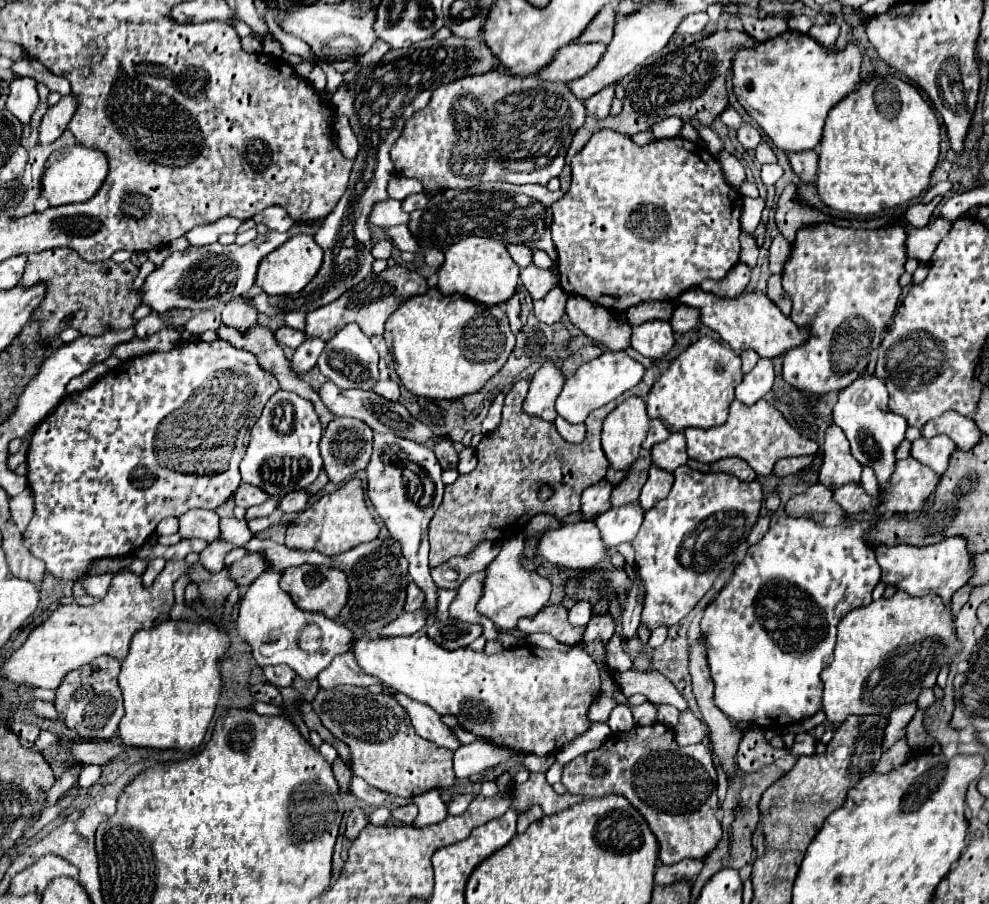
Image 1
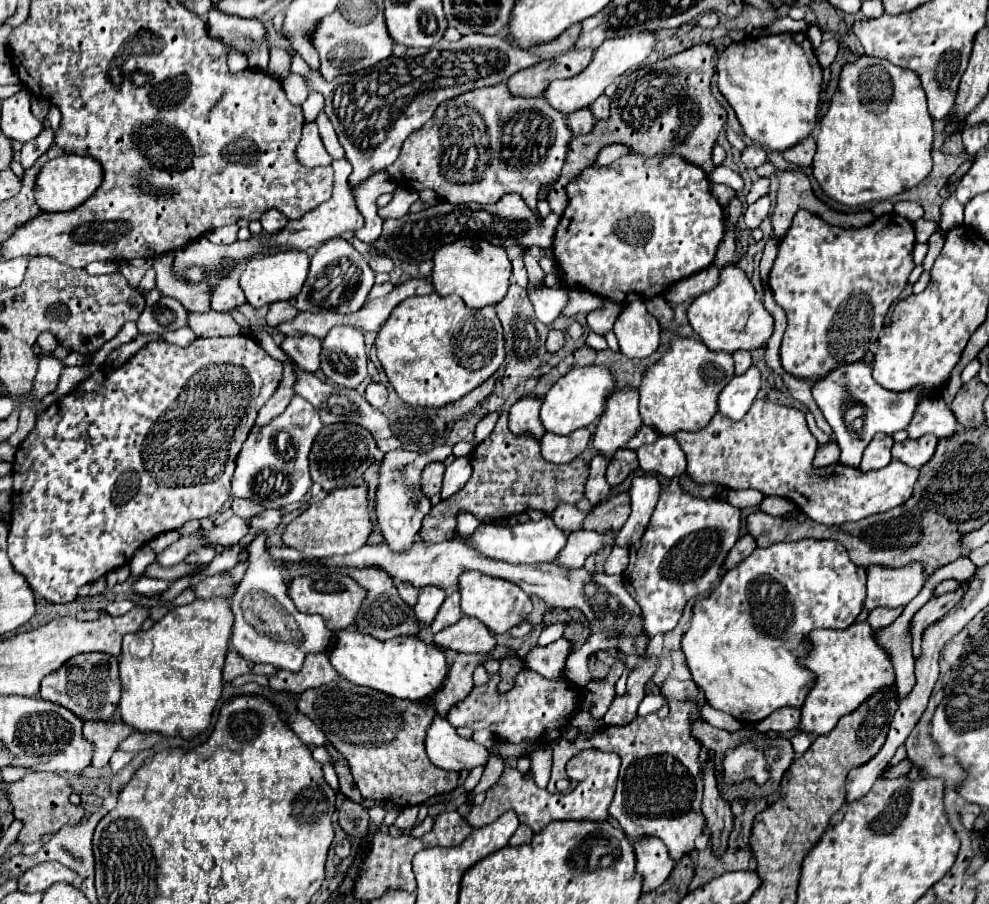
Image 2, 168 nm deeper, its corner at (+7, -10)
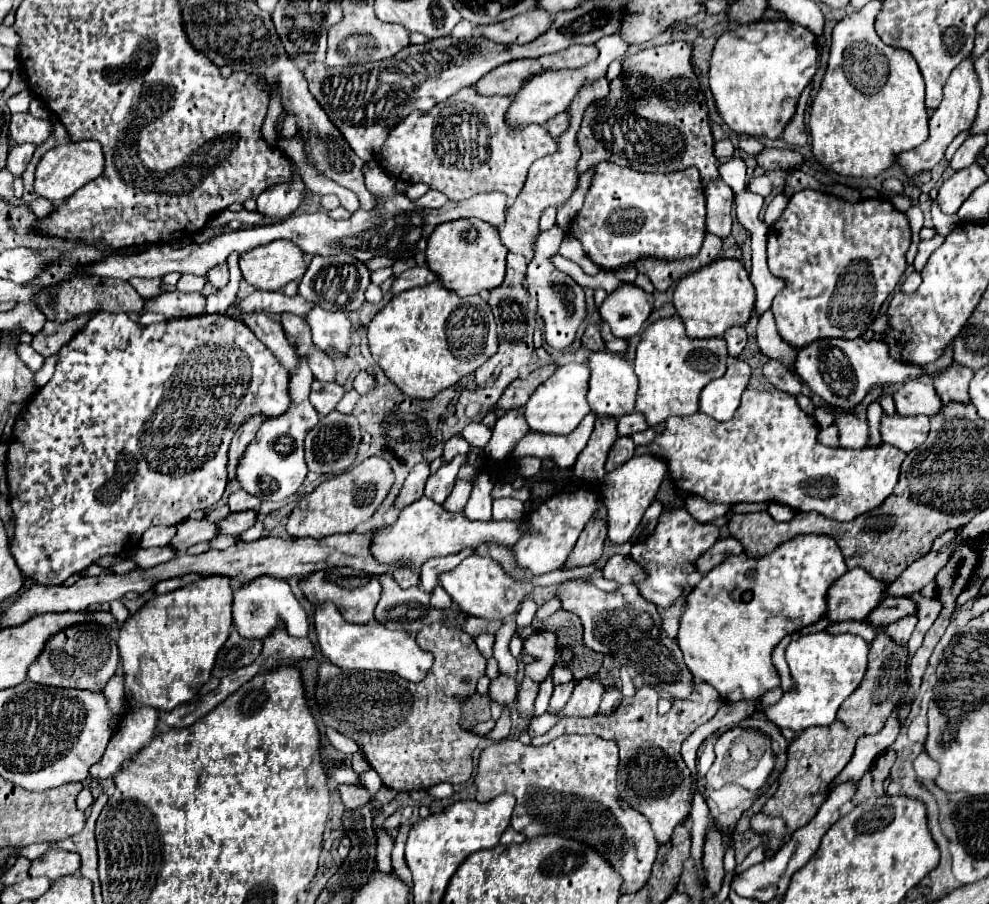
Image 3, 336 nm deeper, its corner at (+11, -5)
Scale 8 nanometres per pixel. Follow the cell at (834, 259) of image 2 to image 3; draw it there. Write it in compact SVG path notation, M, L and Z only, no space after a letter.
M805 189L805 191L799 191L799 193L793 193L783 215L771 225L769 229L769 245L767 245L767 255L769 255L769 269L785 279L787 287L775 297L773 301L773 315L775 315L775 321L777 321L777 329L781 333L781 337L793 345L793 347L805 347L809 343L813 343L815 339L821 339L821 337L843 337L843 339L855 339L859 335L865 333L867 327L871 327L871 323L875 321L877 313L881 311L881 305L883 301L893 293L893 289L897 287L905 267L907 267L907 261L905 261L905 253L911 245L911 227L909 227L909 221L907 217L897 211L893 207L893 203L889 203L887 199L883 197L877 197L877 199L863 199L863 201L857 201L857 203L851 203L839 195L829 195L829 193L823 193L823 191L813 191L813 189Z

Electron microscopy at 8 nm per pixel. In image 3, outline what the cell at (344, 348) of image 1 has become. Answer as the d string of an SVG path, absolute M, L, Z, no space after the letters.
M313 305L311 313L305 317L313 331L313 343L319 349L337 349L341 353L349 351L353 325L345 311L325 311L319 305Z

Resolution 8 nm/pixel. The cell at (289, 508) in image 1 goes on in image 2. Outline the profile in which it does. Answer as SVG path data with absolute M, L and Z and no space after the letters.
M263 510L259 516L251 518L251 530L255 532L267 532L267 530L275 530L283 520L283 514L279 510Z

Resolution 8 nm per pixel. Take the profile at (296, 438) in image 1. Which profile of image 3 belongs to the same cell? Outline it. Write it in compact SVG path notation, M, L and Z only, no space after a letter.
M299 357L297 373L291 375L291 383L289 383L293 405L285 415L267 419L257 431L253 443L247 447L247 451L241 457L241 463L237 467L237 481L241 483L241 489L253 493L255 497L261 497L261 501L287 499L295 495L305 481L307 465L303 457L303 439L319 421L317 411L309 403L311 383L313 383L313 373L309 369L309 361L305 361L305 357Z

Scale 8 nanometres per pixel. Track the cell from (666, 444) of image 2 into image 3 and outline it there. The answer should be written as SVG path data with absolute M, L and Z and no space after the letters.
M663 425L649 427L649 429L641 431L641 433L633 433L633 441L635 441L635 445L649 445L657 437L657 433L661 433L661 431L663 431Z

